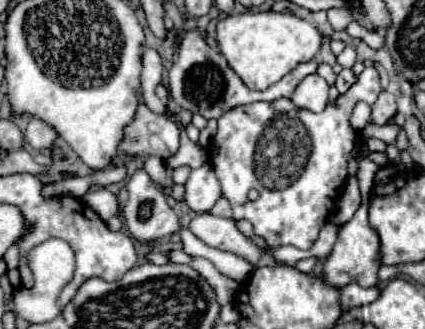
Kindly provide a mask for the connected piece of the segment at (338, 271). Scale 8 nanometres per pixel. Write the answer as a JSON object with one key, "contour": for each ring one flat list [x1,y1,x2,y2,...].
{"contour":[[361,203,357,213,353,215,353,219,347,221,343,225,343,229,339,231,335,247,325,261,323,277,329,285,335,285,335,287,345,287,349,283,359,283,361,287,375,287,379,283,379,277,377,277,379,267,381,267,379,235,375,233,375,229,371,229,371,225,367,221,367,203,365,205]]}

